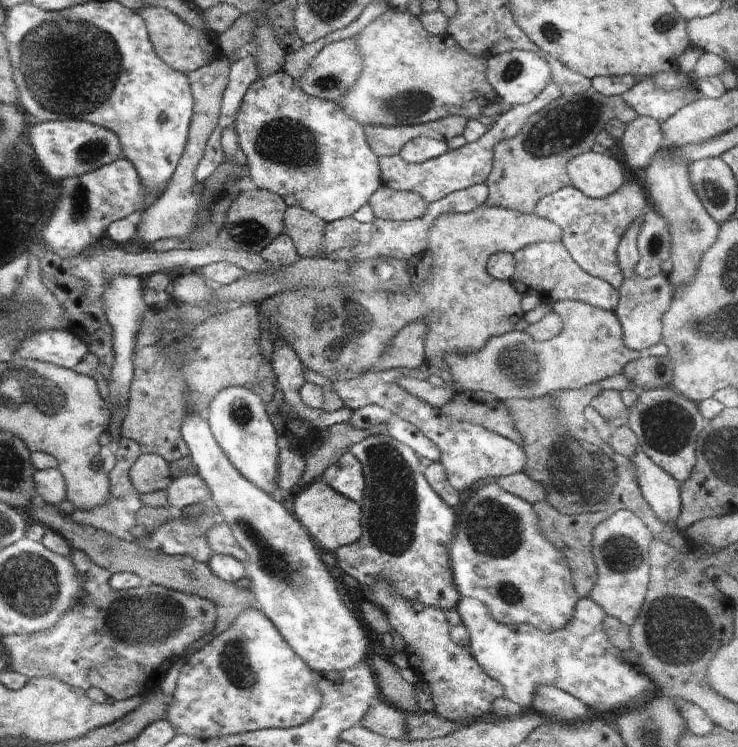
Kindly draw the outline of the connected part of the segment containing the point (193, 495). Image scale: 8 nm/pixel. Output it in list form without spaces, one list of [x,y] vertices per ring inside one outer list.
[[[187,474],[180,478],[173,478],[172,484],[166,488],[166,496],[170,502],[170,509],[177,513],[192,504],[208,503],[211,492],[200,474]]]

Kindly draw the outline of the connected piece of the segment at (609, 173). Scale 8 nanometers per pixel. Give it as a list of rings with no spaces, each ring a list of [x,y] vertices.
[[[590,150],[570,158],[566,166],[570,185],[586,196],[601,199],[614,194],[627,182],[622,166],[608,152]]]

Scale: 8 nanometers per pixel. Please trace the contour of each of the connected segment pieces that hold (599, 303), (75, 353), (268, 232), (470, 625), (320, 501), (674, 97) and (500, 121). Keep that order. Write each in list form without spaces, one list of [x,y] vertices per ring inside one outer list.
[[[540,241],[523,246],[513,252],[515,269],[511,278],[512,286],[523,295],[536,295],[542,303],[573,300],[596,306],[608,312],[615,312],[618,306],[617,288],[602,278],[584,272],[561,242]]]
[[[65,328],[44,330],[42,334],[36,334],[28,342],[24,342],[24,348],[16,352],[18,354],[15,358],[40,360],[71,369],[89,353],[89,350],[85,338],[78,337],[69,328]]]
[[[250,188],[242,190],[226,212],[226,222],[217,236],[220,248],[224,250],[242,250],[242,252],[259,253],[270,242],[284,232],[283,214],[287,204],[274,192]]]
[[[461,596],[455,609],[460,614],[462,624],[468,630],[470,636],[468,649],[472,656],[490,678],[500,682],[504,688],[504,697],[515,702],[522,710],[532,708],[532,696],[536,694],[536,686],[546,686],[546,684],[572,694],[574,698],[578,698],[586,706],[590,706],[598,712],[620,712],[624,708],[632,708],[634,704],[642,702],[646,692],[652,692],[652,684],[648,682],[648,678],[644,678],[644,674],[640,674],[630,664],[626,664],[618,656],[618,650],[612,646],[612,642],[608,642],[608,638],[604,634],[604,626],[602,626],[607,616],[604,610],[589,596],[579,598],[570,624],[560,630],[554,630],[554,632],[544,632],[538,626],[529,623],[504,624],[504,622],[496,622],[492,618],[488,620],[484,606],[480,606],[480,602],[476,602],[476,598]]]
[[[324,481],[312,482],[297,492],[294,500],[294,514],[301,522],[301,525],[308,531],[320,551],[335,553],[344,545],[358,542],[362,534],[360,524],[361,505],[345,496],[338,494],[331,486]]]
[[[650,78],[640,80],[626,94],[621,94],[620,98],[638,114],[638,116],[648,116],[659,122],[664,122],[672,118],[678,110],[686,108],[688,104],[696,102],[703,97],[698,90],[696,79],[694,84],[682,86],[676,90],[662,90],[656,88]]]
[[[550,81],[549,85],[532,102],[523,105],[513,105],[508,110],[504,110],[478,140],[467,143],[460,148],[448,150],[442,156],[438,156],[438,158],[412,164],[402,160],[399,154],[392,154],[392,156],[379,159],[381,184],[387,185],[392,190],[416,192],[428,203],[442,200],[444,196],[451,192],[456,192],[475,184],[482,184],[492,170],[494,146],[498,142],[506,140],[506,138],[514,138],[532,114],[540,112],[542,108],[552,104],[563,93],[562,86]]]

